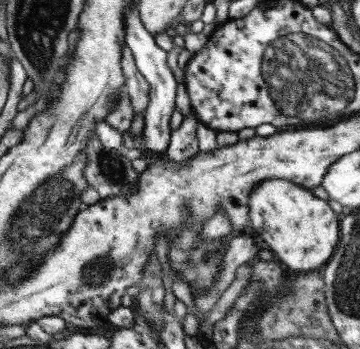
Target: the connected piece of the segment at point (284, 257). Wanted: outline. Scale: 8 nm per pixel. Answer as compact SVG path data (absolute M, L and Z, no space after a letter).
M262 179L262 182L255 182L255 187L248 192L246 199L248 229L261 245L271 251L275 260L280 262L289 274L317 271L330 259L339 238L339 216L326 202L327 200L314 196L310 190L301 189L286 179Z

